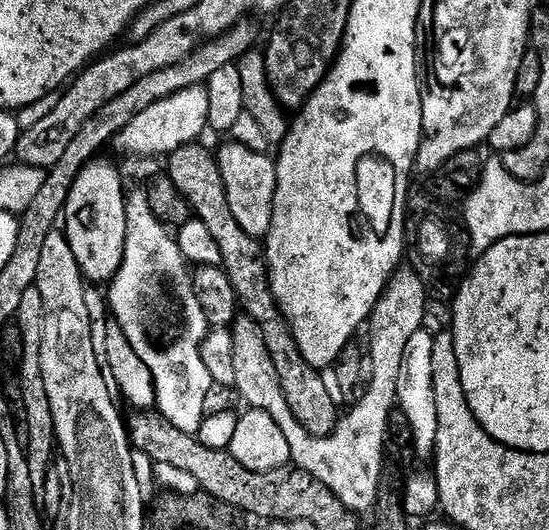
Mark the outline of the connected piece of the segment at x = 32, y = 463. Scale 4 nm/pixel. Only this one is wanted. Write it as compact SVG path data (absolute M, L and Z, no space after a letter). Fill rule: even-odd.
M32 285L21 295L21 305L17 312L19 319L19 335L23 338L23 364L19 367L19 387L23 390L23 415L27 418L27 453L26 463L29 465L29 481L33 485L33 493L42 496L48 472L52 470L51 454L56 454L57 440L55 422L49 405L49 397L45 393L43 370L39 364L39 350L43 340L43 318L45 317L45 301L41 297L41 289Z

